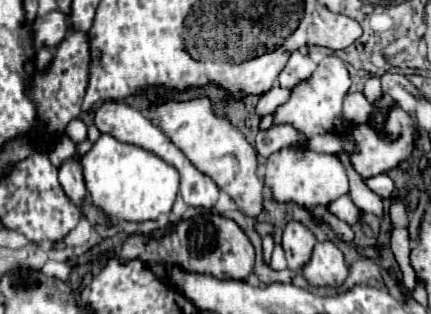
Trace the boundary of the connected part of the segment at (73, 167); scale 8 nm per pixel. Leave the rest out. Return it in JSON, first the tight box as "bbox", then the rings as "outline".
{"bbox":[59,158,85,204],"outline":[[[67,158],[61,168],[59,168],[59,182],[65,190],[65,194],[75,202],[81,204],[85,198],[85,182],[83,182],[83,172],[81,172],[81,162],[75,158]]]}

